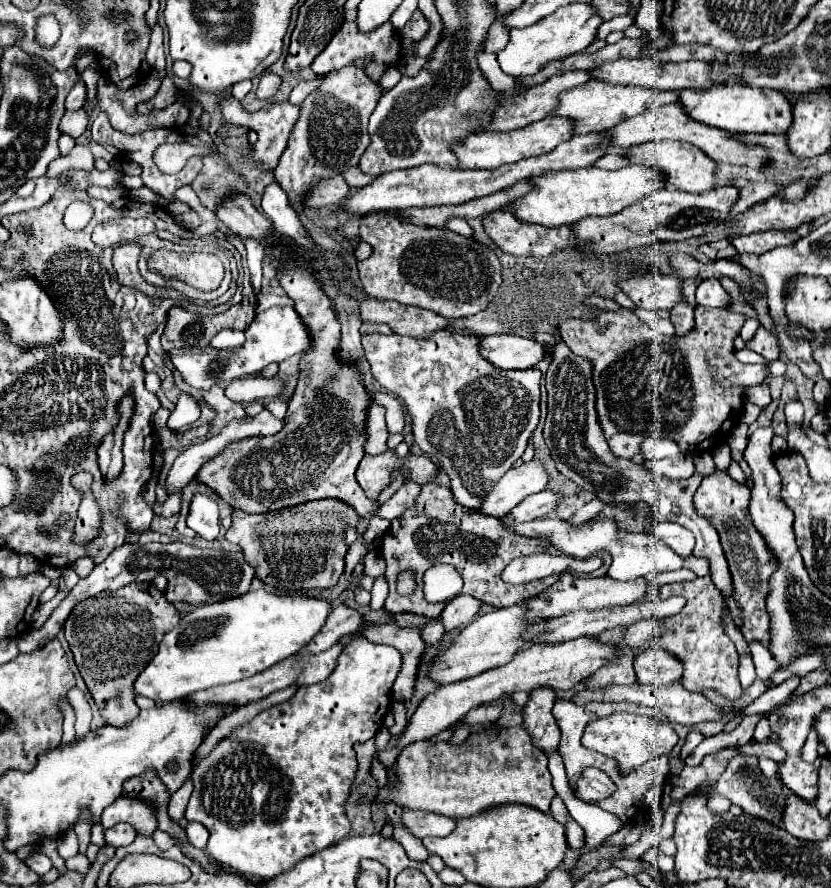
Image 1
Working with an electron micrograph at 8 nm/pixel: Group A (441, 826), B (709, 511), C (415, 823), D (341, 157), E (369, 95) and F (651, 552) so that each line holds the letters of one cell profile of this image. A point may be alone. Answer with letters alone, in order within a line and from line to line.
A C
B
D E
F

